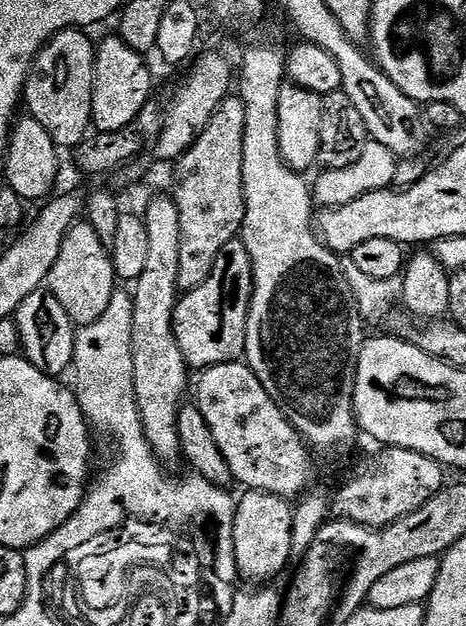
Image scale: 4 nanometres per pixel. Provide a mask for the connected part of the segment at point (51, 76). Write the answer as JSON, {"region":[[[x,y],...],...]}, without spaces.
{"region":[[[67,29],[54,35],[36,56],[28,73],[28,81],[24,84],[22,101],[27,116],[42,123],[42,127],[46,127],[46,135],[50,135],[61,150],[75,150],[93,128],[92,88],[97,46],[94,41],[92,45],[88,35],[83,29]]]}

